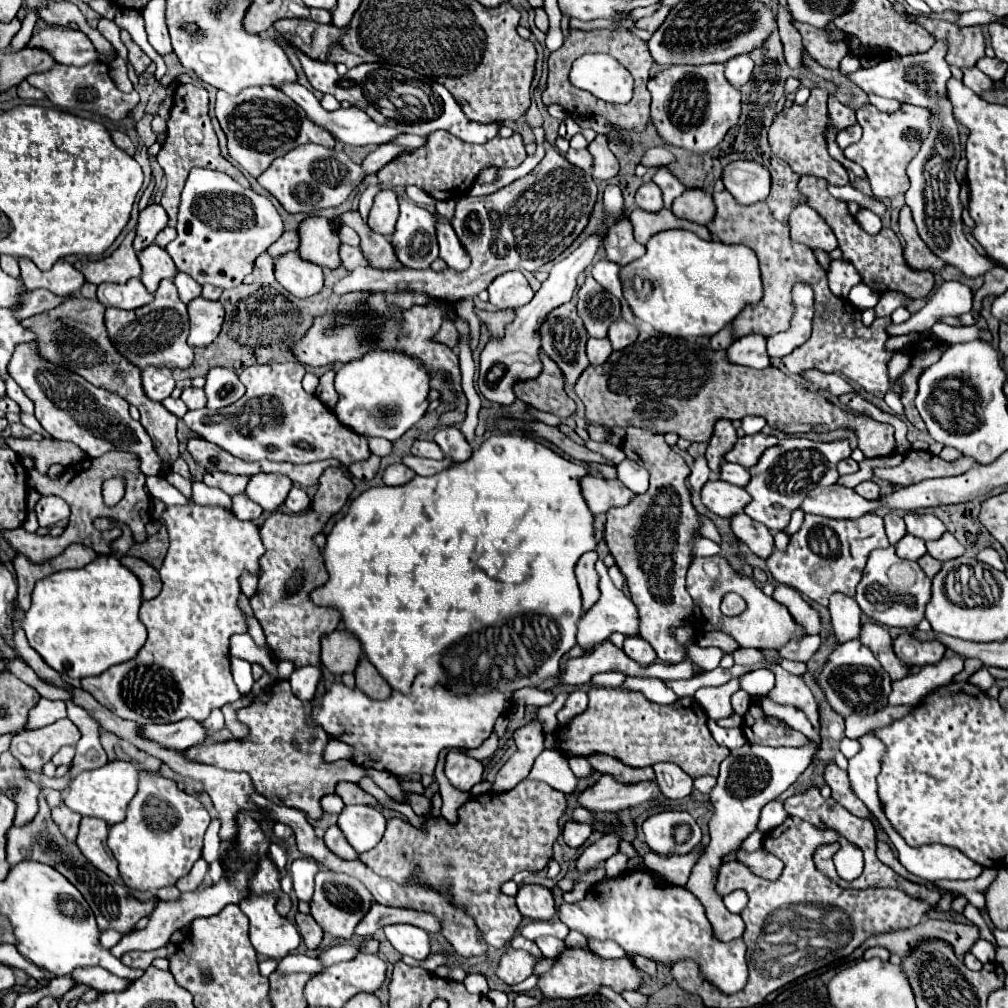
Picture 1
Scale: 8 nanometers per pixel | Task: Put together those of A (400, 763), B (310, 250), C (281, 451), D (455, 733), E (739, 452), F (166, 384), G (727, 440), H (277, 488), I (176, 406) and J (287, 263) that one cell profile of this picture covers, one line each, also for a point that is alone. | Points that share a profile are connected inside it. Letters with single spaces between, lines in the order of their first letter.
A D
B
C
E
F
G
H
I
J

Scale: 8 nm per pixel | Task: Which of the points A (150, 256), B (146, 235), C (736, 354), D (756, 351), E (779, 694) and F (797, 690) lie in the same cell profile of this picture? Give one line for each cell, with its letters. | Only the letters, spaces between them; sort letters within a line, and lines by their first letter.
A
B
C D
E F

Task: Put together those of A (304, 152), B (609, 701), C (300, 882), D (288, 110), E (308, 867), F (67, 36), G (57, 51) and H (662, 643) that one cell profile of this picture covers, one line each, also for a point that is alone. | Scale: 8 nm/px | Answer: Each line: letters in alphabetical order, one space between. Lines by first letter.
A
B
C E
D
F G
H

